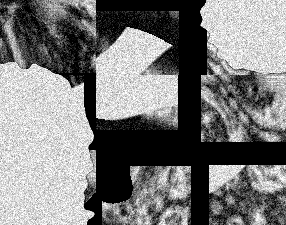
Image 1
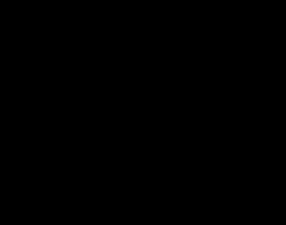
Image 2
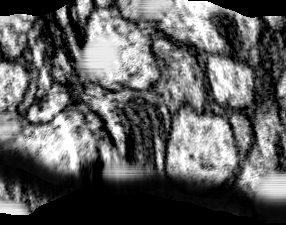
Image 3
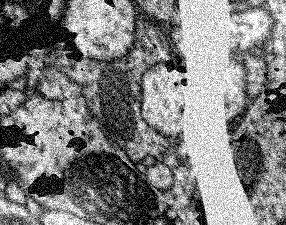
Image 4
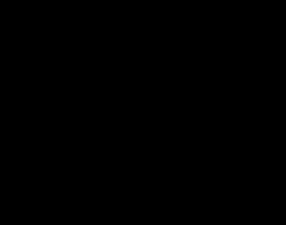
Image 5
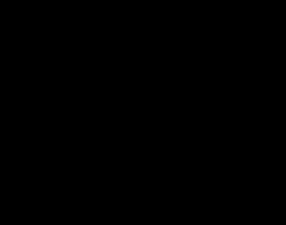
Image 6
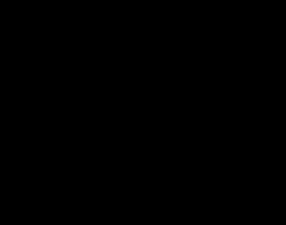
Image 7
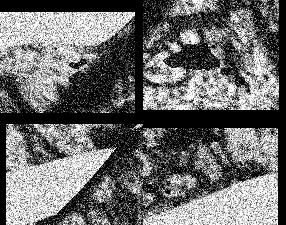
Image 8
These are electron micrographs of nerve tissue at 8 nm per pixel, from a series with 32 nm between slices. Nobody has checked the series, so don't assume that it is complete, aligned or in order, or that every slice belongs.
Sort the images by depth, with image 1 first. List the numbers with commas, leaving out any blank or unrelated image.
1, 8, 3, 4

